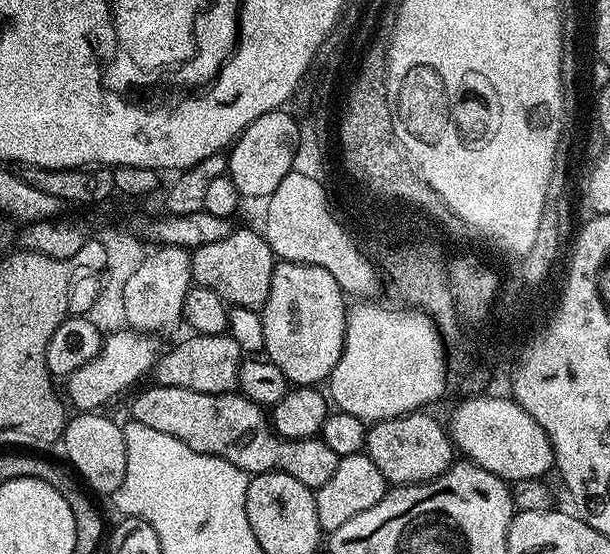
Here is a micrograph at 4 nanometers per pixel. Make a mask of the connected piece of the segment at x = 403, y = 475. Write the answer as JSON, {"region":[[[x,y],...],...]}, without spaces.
{"region":[[[413,412],[401,418],[385,418],[369,429],[366,452],[392,484],[430,482],[453,465],[454,447],[449,431],[432,412]]]}

